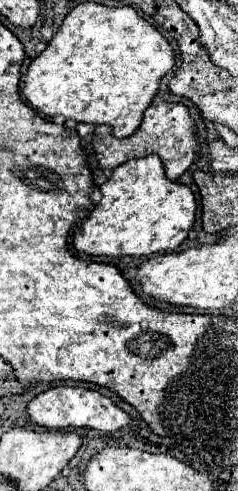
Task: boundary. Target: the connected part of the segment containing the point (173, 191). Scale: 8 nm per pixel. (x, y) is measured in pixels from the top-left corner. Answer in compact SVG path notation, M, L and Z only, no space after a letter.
M151 154L145 158L129 160L115 168L105 184L101 184L101 202L93 208L93 212L83 220L75 234L73 234L73 246L77 252L83 252L87 256L151 256L151 254L163 254L173 252L181 246L181 242L187 238L193 222L195 222L195 196L189 186L183 186L179 182L171 182L165 176L165 168L159 160L159 156Z

